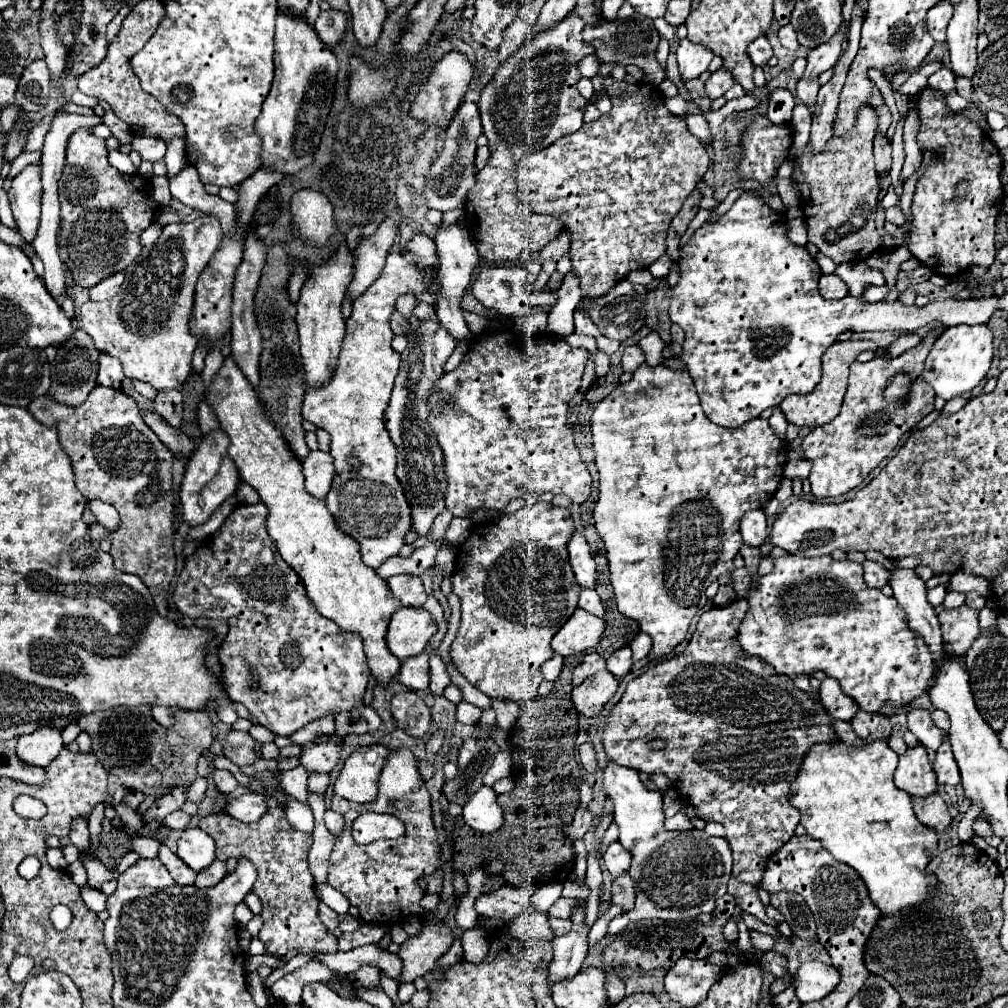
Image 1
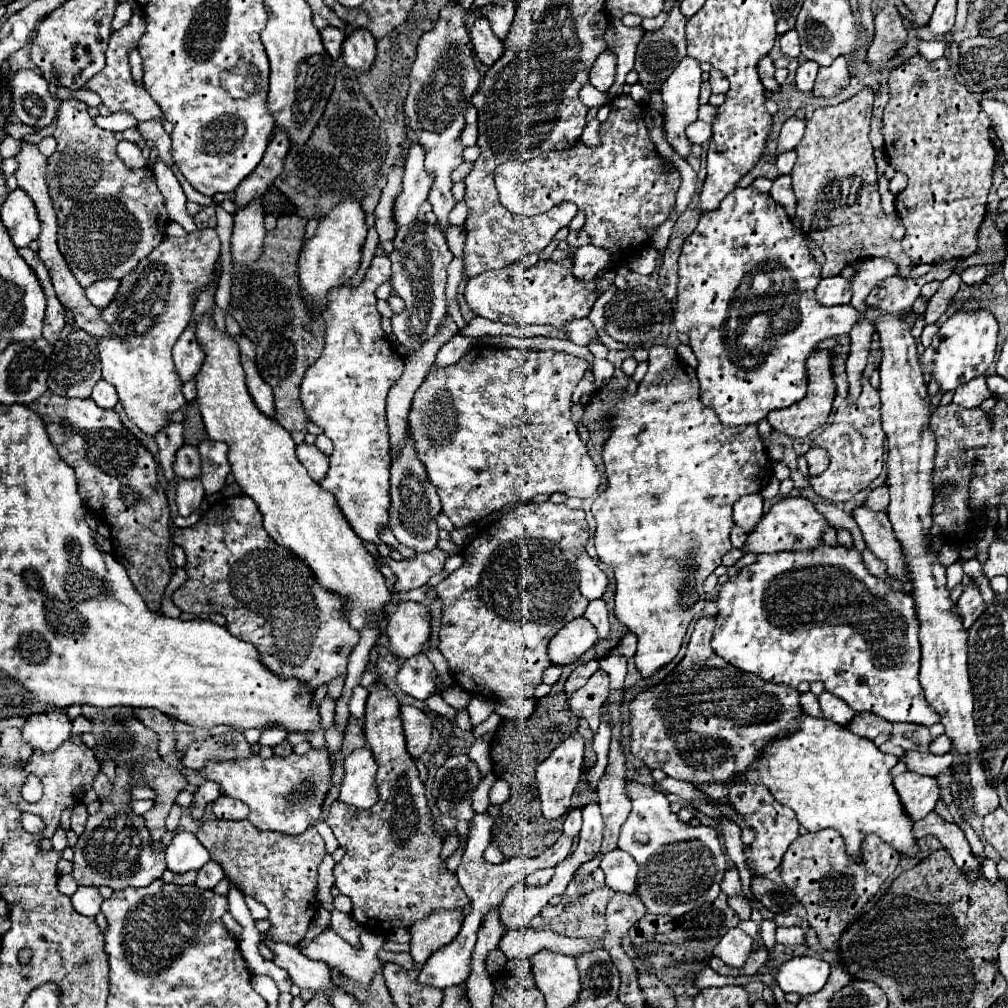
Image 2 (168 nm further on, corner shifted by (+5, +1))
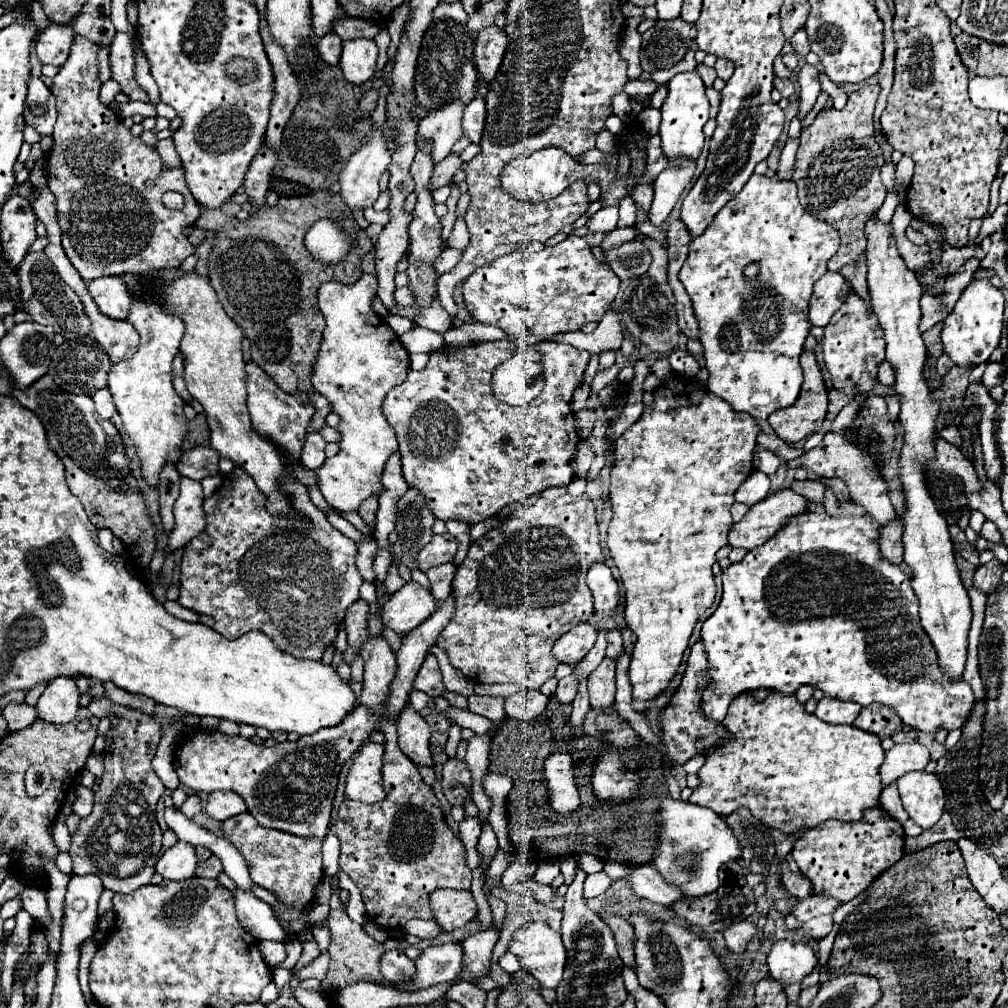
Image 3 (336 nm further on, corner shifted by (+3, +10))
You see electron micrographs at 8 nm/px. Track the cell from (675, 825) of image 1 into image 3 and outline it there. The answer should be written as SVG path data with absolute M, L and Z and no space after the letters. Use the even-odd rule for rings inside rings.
M774 691L762 701L754 701L746 693L736 697L730 703L724 727L728 737L708 751L706 763L698 771L700 785L692 791L690 803L708 807L718 815L730 815L738 807L748 807L766 827L778 829L786 837L800 829L812 829L826 819L860 821L864 807L878 805L882 793L878 769L884 761L878 735L860 731L854 725L824 723L816 715L808 715L796 697Z

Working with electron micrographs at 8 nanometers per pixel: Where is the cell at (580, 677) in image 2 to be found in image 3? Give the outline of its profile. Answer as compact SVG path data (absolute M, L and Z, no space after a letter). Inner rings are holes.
M576 673L560 679L558 689L556 689L556 693L554 693L554 699L556 699L558 703L572 703L574 697L576 697Z

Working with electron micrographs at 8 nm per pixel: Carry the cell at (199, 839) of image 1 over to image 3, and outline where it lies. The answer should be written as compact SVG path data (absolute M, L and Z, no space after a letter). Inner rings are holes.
M178 841L158 859L156 873L160 873L168 881L184 881L196 877L196 865L198 859L194 847L184 841Z

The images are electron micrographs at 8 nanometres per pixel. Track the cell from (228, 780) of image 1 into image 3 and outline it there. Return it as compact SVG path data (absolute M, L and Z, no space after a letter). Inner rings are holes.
M190 795L190 797L186 799L186 803L180 807L180 811L182 811L188 819L192 819L194 815L198 815L198 813L202 811L202 805L200 805L198 795Z

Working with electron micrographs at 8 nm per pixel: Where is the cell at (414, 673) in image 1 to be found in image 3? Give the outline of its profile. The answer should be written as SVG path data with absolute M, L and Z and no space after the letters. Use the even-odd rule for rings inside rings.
M430 653L422 665L422 669L416 675L416 683L414 689L424 691L430 697L438 697L444 693L444 683L442 683L442 673L438 669L438 661L436 657Z

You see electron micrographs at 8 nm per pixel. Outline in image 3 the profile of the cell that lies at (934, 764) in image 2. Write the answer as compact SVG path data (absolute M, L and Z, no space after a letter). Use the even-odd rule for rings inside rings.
M920 743L894 745L890 751L886 751L886 759L880 767L884 787L892 785L910 771L922 771L928 761L930 761L930 753Z

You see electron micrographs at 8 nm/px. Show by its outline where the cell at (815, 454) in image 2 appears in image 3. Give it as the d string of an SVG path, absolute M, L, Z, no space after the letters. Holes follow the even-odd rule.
M828 433L822 443L814 449L810 449L808 453L804 453L802 457L787 462L788 468L798 468L799 466L810 469L814 475L822 477L822 479L832 479L838 477L846 483L848 491L850 491L850 499L862 507L868 509L868 513L872 513L872 517L882 523L888 525L890 521L894 521L896 511L890 503L888 497L888 485L884 481L884 477L876 471L876 463L872 461L872 457L868 453L864 453L862 449L858 449L858 445L854 441L850 441L846 435L838 435L838 433Z

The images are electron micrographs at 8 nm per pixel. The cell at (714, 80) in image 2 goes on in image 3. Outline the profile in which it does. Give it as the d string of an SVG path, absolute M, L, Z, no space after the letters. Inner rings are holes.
M718 59L716 65L714 65L714 69L716 69L716 73L718 73L720 79L728 81L732 77L732 73L734 73L734 63L728 61L728 59Z

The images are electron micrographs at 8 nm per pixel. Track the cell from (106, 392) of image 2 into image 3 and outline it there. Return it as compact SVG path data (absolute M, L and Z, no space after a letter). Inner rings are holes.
M100 389L94 397L94 403L96 403L96 411L98 411L98 415L102 417L102 419L112 419L112 415L116 413L116 409L114 409L114 403L112 403L112 397L110 397L110 391L108 389Z

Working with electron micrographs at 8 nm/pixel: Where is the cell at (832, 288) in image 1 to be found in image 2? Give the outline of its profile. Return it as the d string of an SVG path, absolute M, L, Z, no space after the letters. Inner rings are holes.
M830 276L830 278L822 278L818 288L816 288L816 296L820 304L826 306L834 306L834 304L848 304L852 298L852 290L850 290L850 282L842 276Z

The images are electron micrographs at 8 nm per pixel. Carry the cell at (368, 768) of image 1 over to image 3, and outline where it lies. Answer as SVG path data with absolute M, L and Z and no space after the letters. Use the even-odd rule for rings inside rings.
M368 741L354 759L348 779L346 797L362 803L378 803L384 799L386 789L382 785L382 755L384 745Z

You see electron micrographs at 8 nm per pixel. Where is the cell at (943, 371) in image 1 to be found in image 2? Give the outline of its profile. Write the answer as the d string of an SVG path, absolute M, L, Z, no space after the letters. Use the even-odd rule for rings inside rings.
M988 310L978 312L956 312L952 314L932 338L932 344L924 350L920 364L926 374L930 374L942 392L956 390L960 384L966 384L982 374L986 374L988 366L994 362L996 352L996 336L998 322Z

